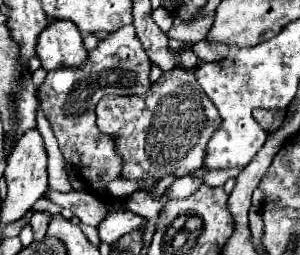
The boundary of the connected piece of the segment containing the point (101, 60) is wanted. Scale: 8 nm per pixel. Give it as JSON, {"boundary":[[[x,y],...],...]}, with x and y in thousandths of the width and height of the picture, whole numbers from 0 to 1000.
{"boundary":[[[420,98],[387,129],[367,129],[360,153],[333,161],[313,200],[293,208],[293,231],[273,263],[247,271],[187,271],[167,278],[153,318],[127,349],[127,388],[153,467],[173,490],[173,514],[193,545],[213,624],[247,647],[260,671],[293,663],[293,749],[313,749],[347,788],[380,788],[360,749],[360,710],[400,694],[400,608],[373,576],[373,545],[320,498],[320,404],[347,373],[480,373],[500,357],[500,231],[467,184],[447,98]]]}

